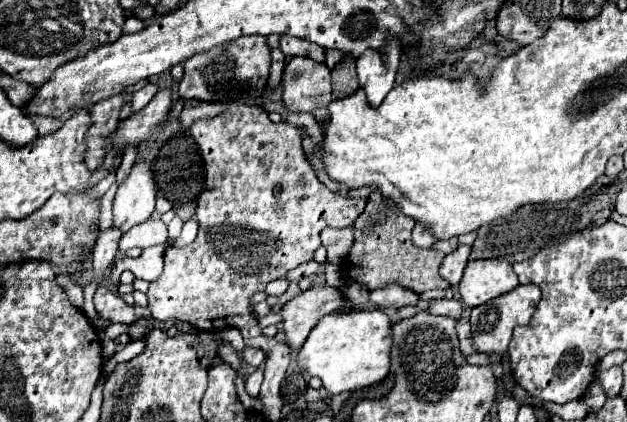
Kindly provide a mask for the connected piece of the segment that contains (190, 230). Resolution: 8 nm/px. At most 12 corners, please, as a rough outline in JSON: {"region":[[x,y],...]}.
{"region":[[198,221],[184,223],[182,235],[168,245],[188,245],[196,239]]}

